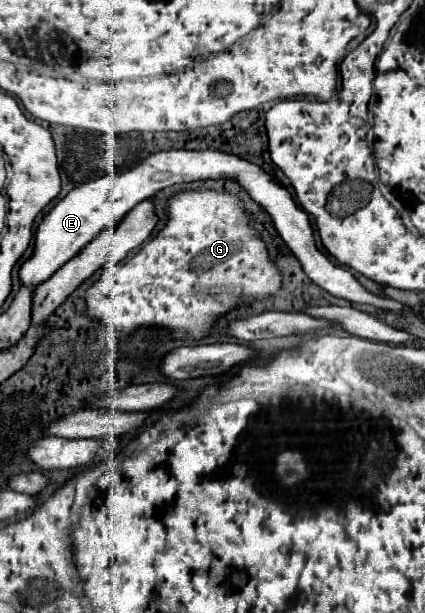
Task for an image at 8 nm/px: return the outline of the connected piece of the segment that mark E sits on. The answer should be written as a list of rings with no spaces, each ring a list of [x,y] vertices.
[[[161,150],[151,156],[147,156],[141,164],[135,168],[129,168],[121,174],[109,174],[95,180],[89,180],[85,184],[79,184],[73,188],[63,200],[59,200],[41,220],[37,232],[35,232],[35,250],[33,256],[21,266],[19,276],[21,284],[41,284],[51,274],[55,274],[67,260],[71,260],[87,242],[93,240],[103,228],[115,226],[135,204],[139,204],[145,198],[155,196],[159,190],[173,186],[173,184],[185,184],[195,180],[235,180],[249,196],[255,200],[271,218],[279,232],[279,236],[285,240],[289,250],[297,256],[301,262],[305,274],[323,290],[337,298],[345,298],[349,302],[357,304],[373,304],[383,310],[401,312],[403,306],[389,298],[379,298],[371,292],[367,292],[357,278],[351,274],[351,270],[345,270],[341,266],[335,266],[325,254],[321,254],[315,248],[313,242],[313,230],[309,224],[309,216],[305,210],[301,210],[289,190],[281,186],[271,174],[261,170],[257,164],[251,164],[239,156],[217,152],[217,150]]]

